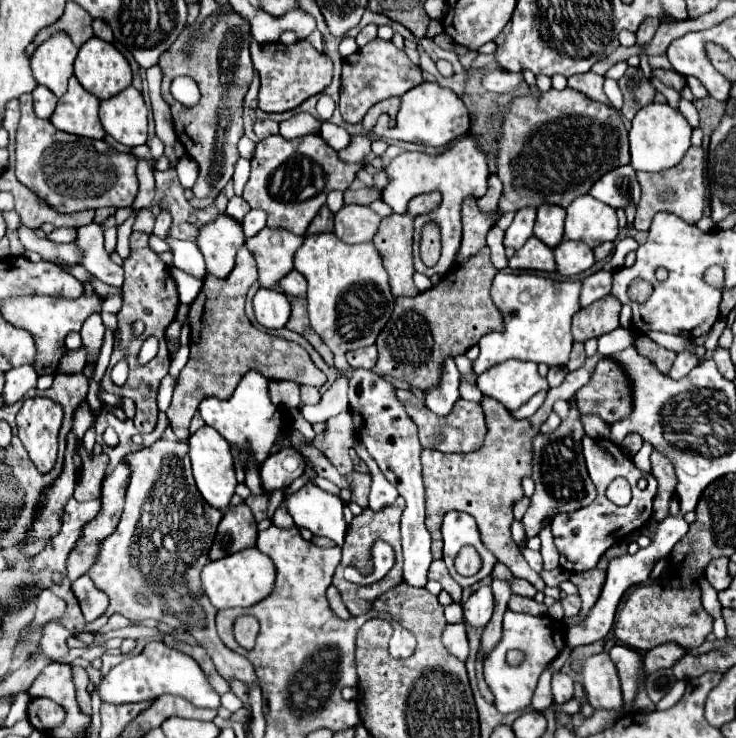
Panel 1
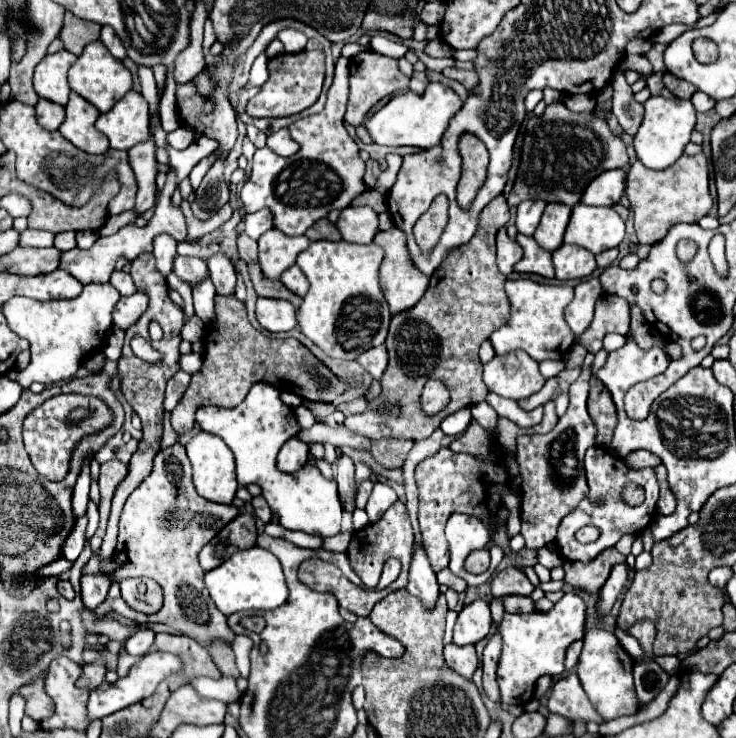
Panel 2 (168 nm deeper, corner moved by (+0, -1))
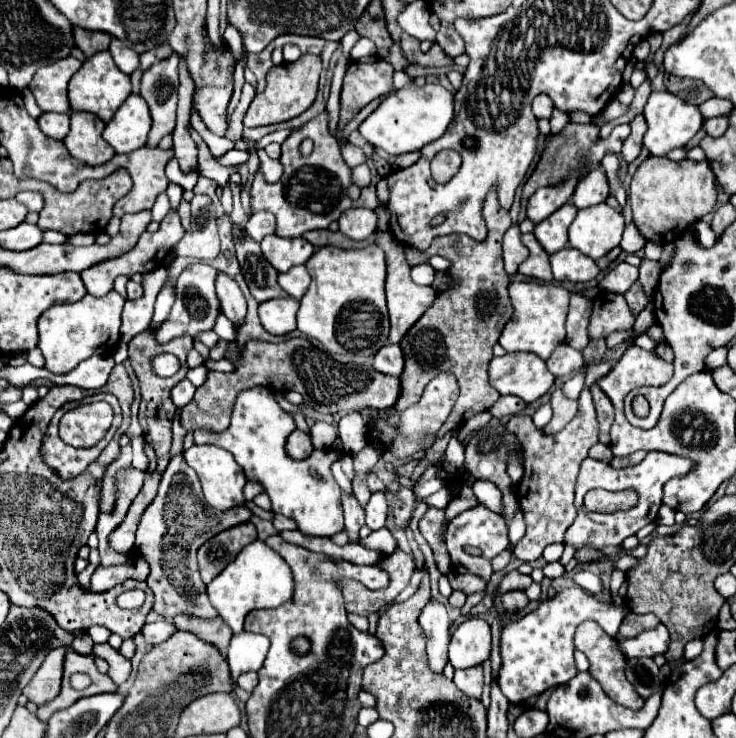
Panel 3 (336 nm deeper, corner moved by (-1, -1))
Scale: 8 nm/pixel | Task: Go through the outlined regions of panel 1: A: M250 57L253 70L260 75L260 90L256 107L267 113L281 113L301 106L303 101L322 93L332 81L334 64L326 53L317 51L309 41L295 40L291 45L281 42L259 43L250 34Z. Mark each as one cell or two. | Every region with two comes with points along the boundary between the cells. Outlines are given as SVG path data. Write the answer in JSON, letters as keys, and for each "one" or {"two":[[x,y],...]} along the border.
{"A":"one"}

